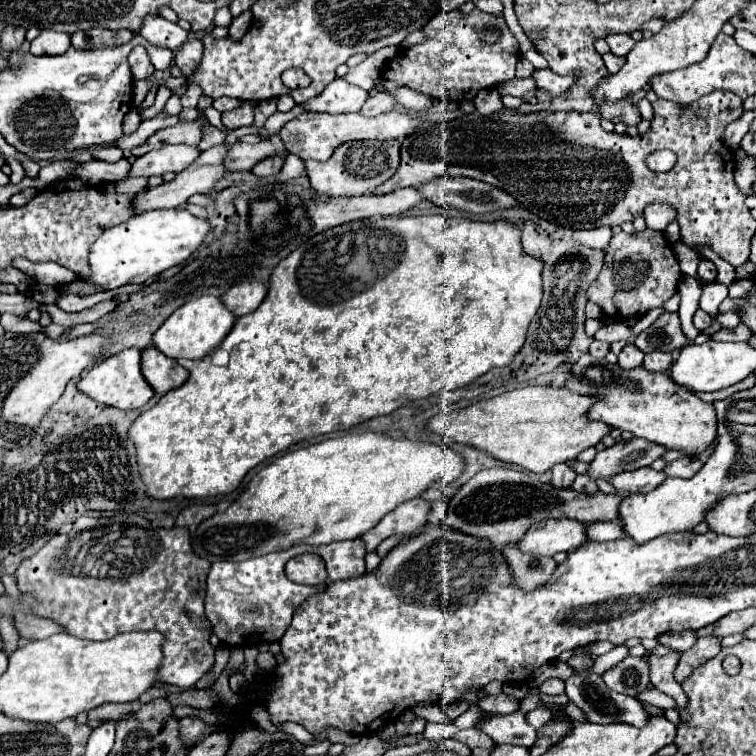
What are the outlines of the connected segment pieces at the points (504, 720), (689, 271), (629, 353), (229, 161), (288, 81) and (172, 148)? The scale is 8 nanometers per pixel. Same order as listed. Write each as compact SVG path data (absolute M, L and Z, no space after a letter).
M533 689L533 693L521 701L519 711L483 721L481 731L487 733L495 743L533 747L537 743L537 731L531 725L527 725L525 713L539 707L539 705L541 705L541 701L537 695L537 689Z
M677 255L677 260L681 269L681 272L686 277L695 277L697 279L697 282L701 287L706 286L701 279L699 279L699 276L697 275L697 268L699 260L697 257L689 257L689 260L687 257L681 257L680 255Z
M625 345L623 351L619 353L617 365L619 365L623 371L631 371L631 369L643 365L643 353L641 353L635 345Z
M273 135L269 139L263 139L255 145L249 145L249 143L235 143L231 149L229 149L229 155L225 159L225 167L227 169L237 169L237 171L251 171L253 165L257 165L259 161L267 159L267 157L273 157L273 155L281 155L281 157L287 157L287 149L283 145L283 141Z
M288 69L283 72L283 85L287 89L305 88L311 83L311 79L301 69Z
M165 145L157 151L149 151L143 157L137 157L131 165L129 177L153 177L167 171L181 173L199 157L199 153L201 149L191 145Z

